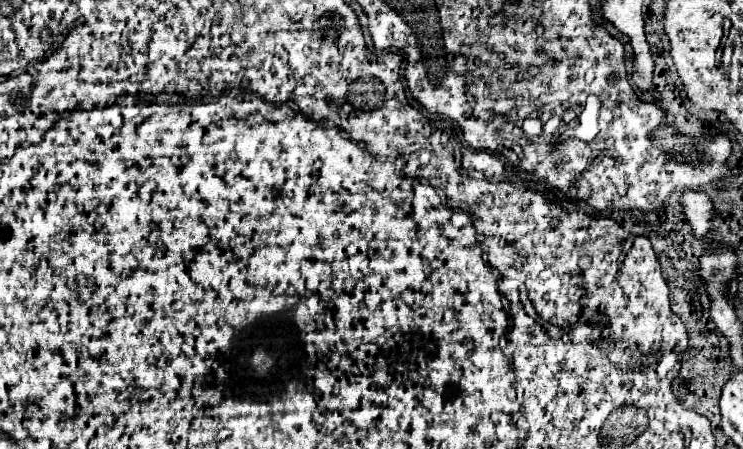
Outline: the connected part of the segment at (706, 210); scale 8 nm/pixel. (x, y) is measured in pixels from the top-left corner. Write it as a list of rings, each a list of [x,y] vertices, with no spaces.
[[[687,189],[681,193],[679,203],[683,207],[685,221],[689,223],[691,231],[697,239],[703,239],[705,235],[709,235],[713,231],[711,219],[715,217],[715,205],[707,193],[697,193],[697,191]]]

